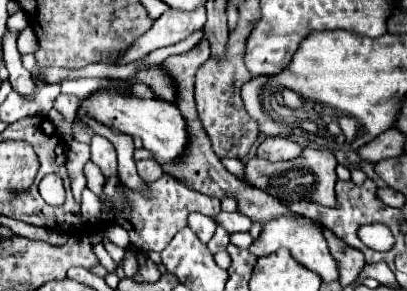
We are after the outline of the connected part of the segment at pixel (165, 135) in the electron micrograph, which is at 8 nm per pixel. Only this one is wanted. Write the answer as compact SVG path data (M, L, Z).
M115 87L95 93L89 99L83 101L83 109L97 121L105 123L107 127L111 127L113 131L119 133L127 133L131 137L139 137L143 141L143 149L151 151L153 157L165 165L165 163L173 163L177 161L187 145L189 145L189 133L185 129L185 119L181 117L181 111L167 101L161 99L137 99L125 93L117 93Z

